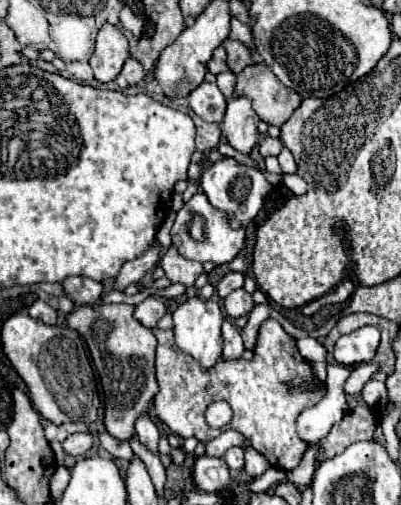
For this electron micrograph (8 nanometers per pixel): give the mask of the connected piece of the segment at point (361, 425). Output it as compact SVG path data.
M356 407L352 413L346 413L344 419L336 423L332 431L322 439L322 451L318 459L330 459L356 441L370 441L374 427L376 417L366 407Z

